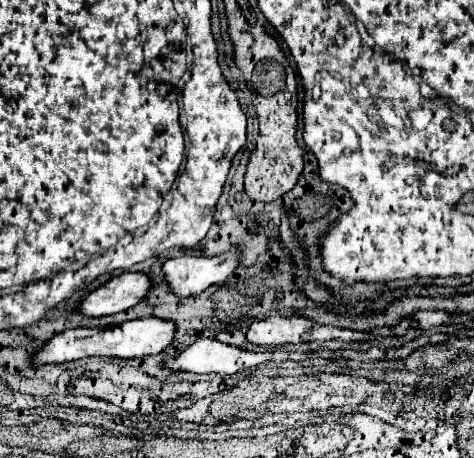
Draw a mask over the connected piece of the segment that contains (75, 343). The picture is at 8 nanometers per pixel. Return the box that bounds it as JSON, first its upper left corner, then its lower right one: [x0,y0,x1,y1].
[31,317,175,369]

